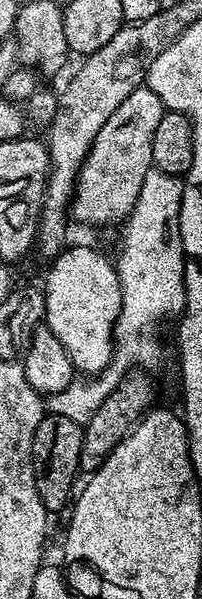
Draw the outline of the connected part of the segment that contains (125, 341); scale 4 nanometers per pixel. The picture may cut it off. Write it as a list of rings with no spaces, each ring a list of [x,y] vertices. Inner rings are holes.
[[[153,166],[148,174],[144,174],[136,206],[124,224],[126,233],[122,236],[122,249],[116,255],[122,305],[114,323],[114,353],[110,356],[110,365],[96,378],[76,378],[68,390],[45,397],[47,413],[70,418],[85,426],[120,381],[136,369],[152,368],[161,360],[162,340],[158,337],[158,324],[181,317],[186,307],[186,255],[180,238],[182,185],[179,177]]]

